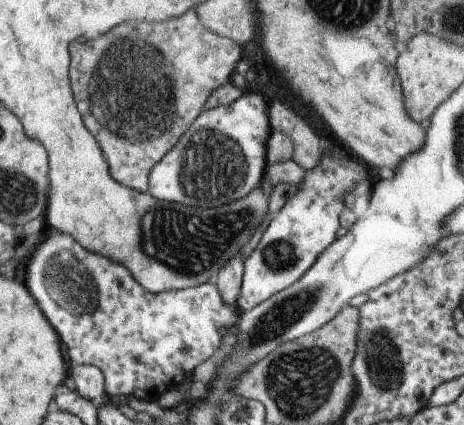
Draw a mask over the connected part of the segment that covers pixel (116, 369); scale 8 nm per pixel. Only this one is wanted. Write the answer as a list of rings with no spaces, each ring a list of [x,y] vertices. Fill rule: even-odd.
[[[45,229],[43,234],[43,241],[37,245],[33,255],[25,262],[27,263],[27,277],[25,277],[25,283],[27,283],[27,289],[31,293],[31,297],[37,301],[39,309],[43,311],[45,319],[49,325],[58,335],[60,343],[67,346],[67,355],[72,365],[91,365],[97,367],[105,383],[103,388],[105,389],[105,395],[107,397],[117,396],[119,394],[127,396],[128,398],[135,397],[137,400],[145,400],[147,403],[154,403],[159,400],[170,388],[174,385],[184,383],[190,379],[192,370],[205,359],[209,359],[213,355],[213,351],[219,347],[221,343],[221,335],[219,331],[221,329],[230,329],[237,324],[237,319],[241,315],[242,311],[237,307],[229,307],[221,301],[219,293],[217,293],[216,285],[211,283],[203,283],[203,285],[197,285],[195,287],[189,287],[189,289],[179,289],[179,291],[165,291],[163,293],[147,293],[145,289],[138,285],[137,281],[131,277],[127,269],[117,265],[115,261],[107,261],[105,257],[97,255],[97,253],[89,253],[85,251],[69,237],[69,235],[63,235],[63,233],[57,233],[55,230]]]

